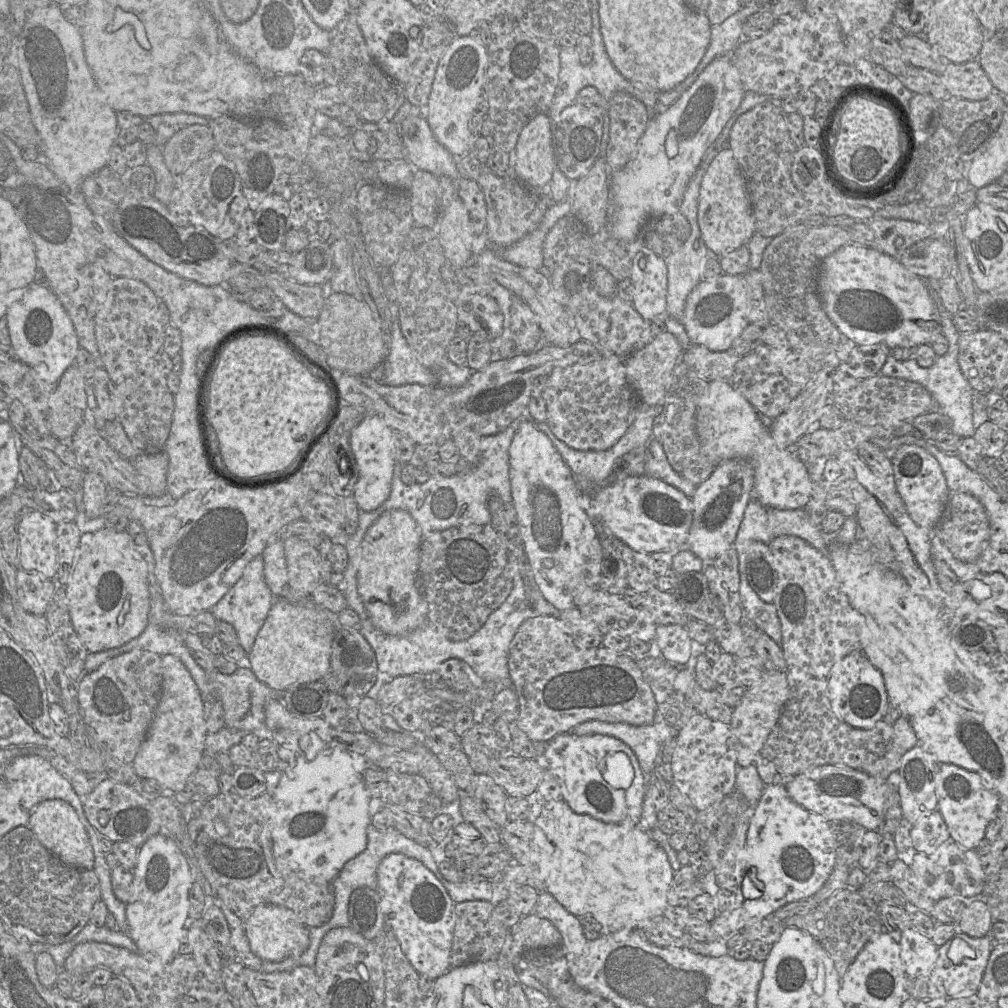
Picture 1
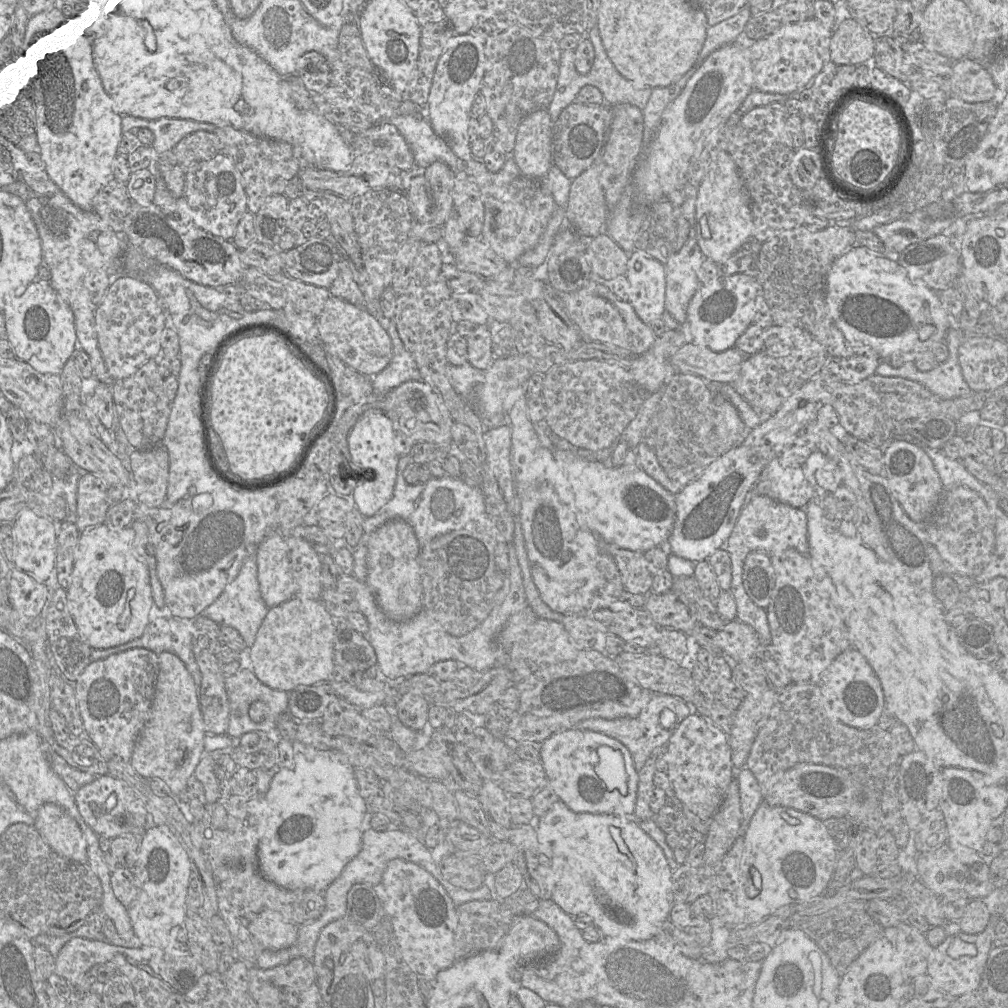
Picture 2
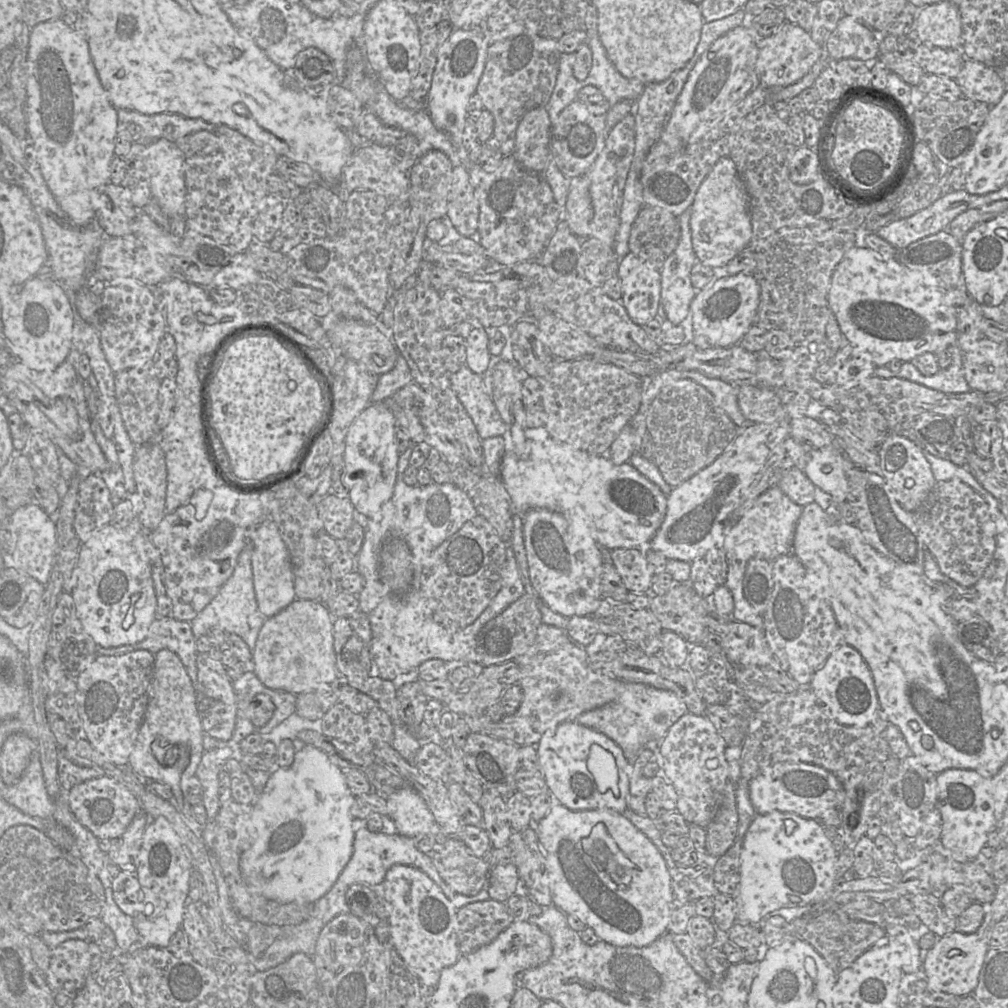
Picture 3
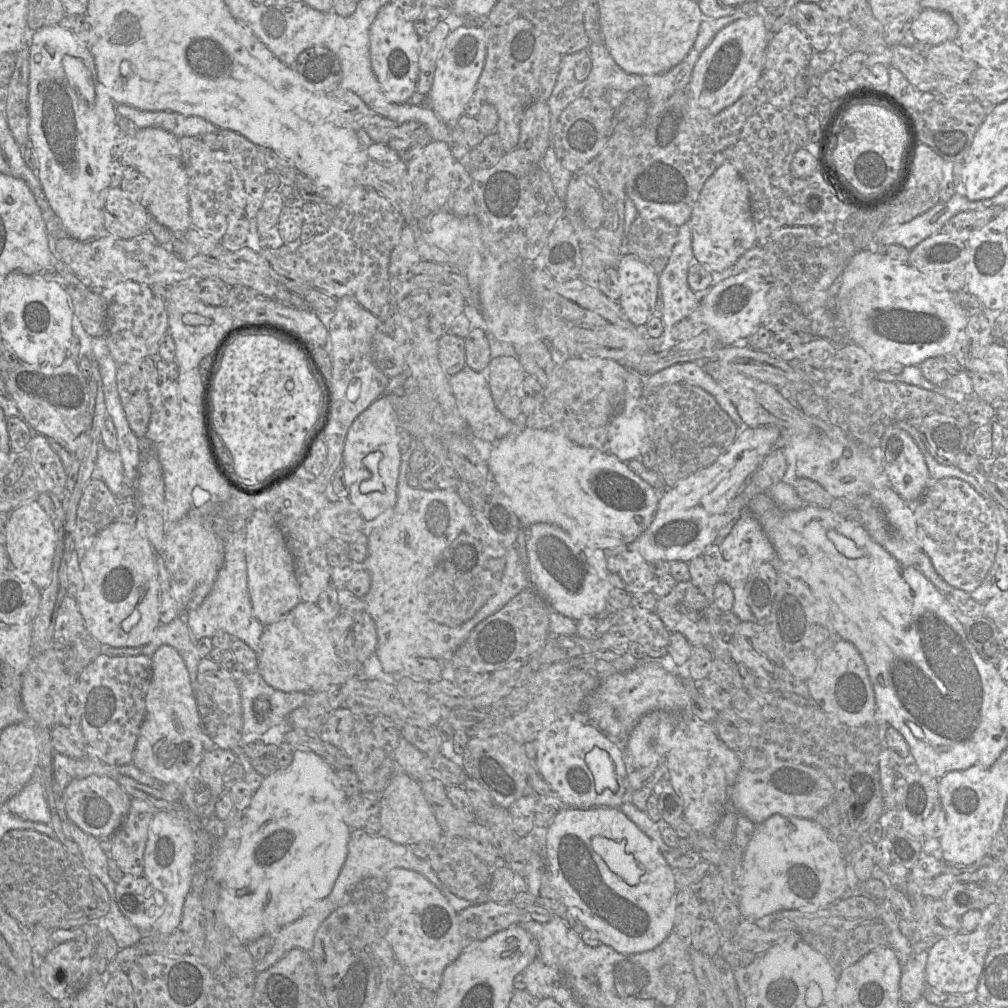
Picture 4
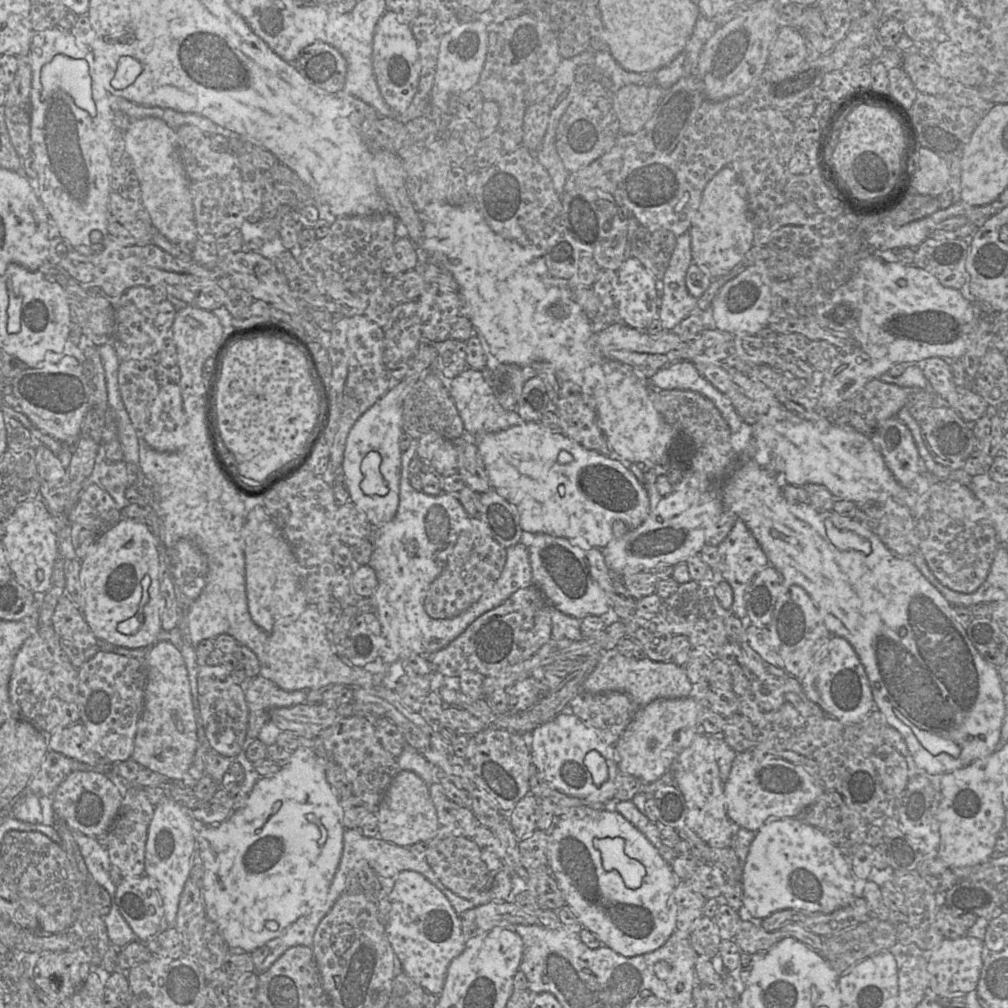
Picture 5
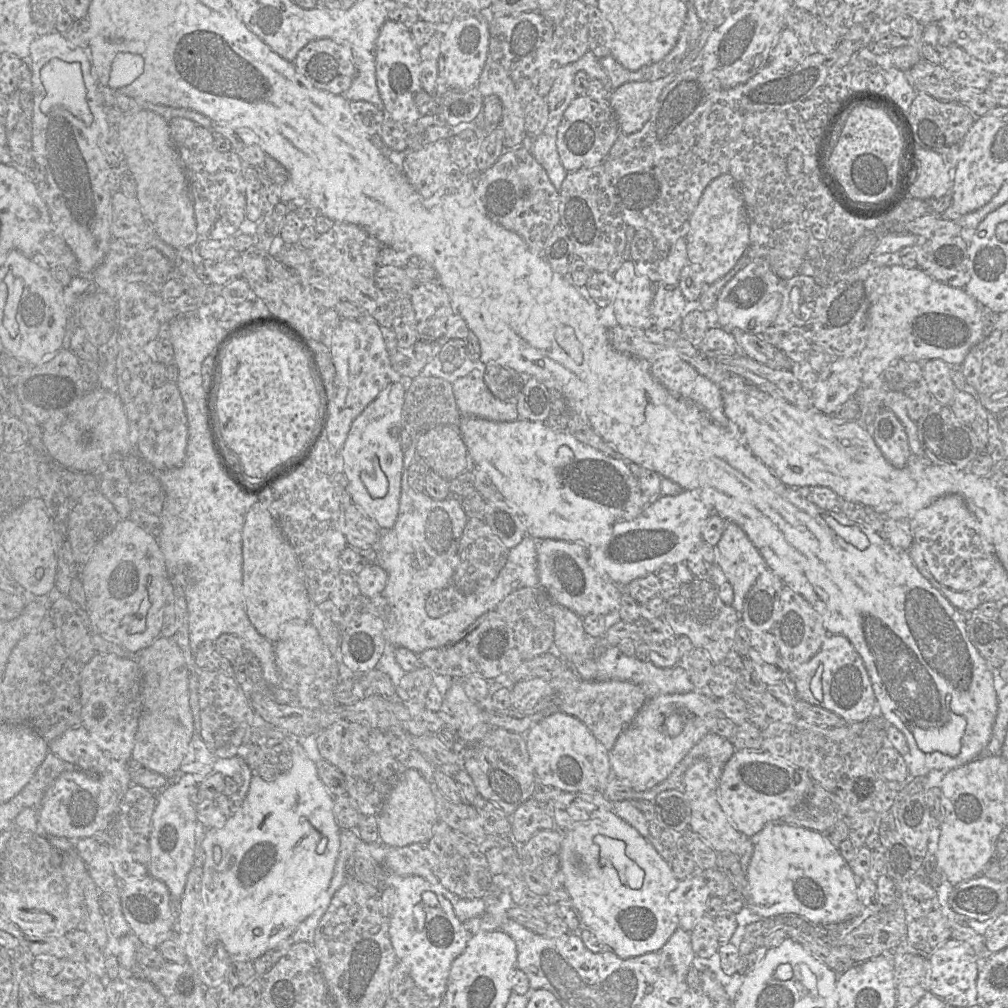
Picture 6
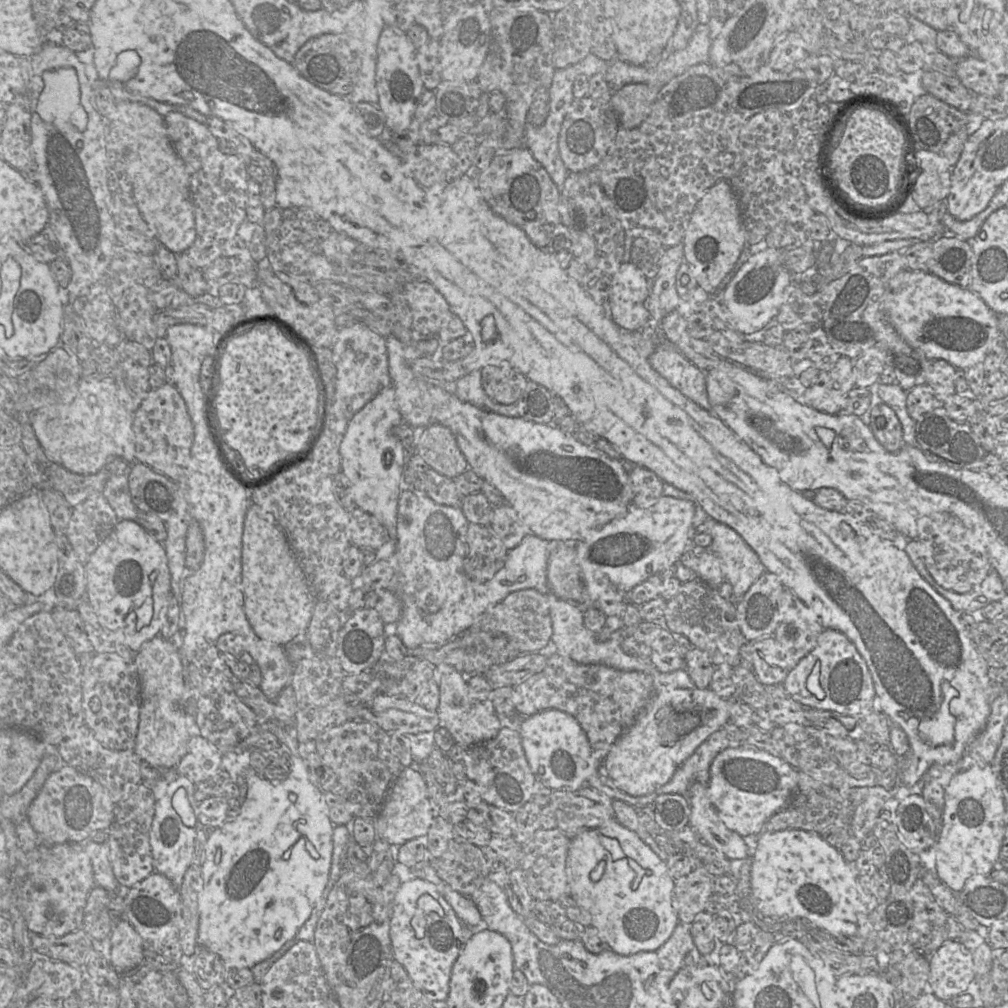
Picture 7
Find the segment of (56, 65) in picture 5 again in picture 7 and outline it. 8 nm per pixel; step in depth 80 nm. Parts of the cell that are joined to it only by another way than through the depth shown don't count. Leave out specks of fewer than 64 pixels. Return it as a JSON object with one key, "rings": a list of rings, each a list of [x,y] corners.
{"rings":[[[71,67],[47,70],[42,78],[44,89],[37,105],[42,120],[50,124],[56,120],[70,122],[79,131],[84,131],[88,115],[81,105],[76,70]]]}

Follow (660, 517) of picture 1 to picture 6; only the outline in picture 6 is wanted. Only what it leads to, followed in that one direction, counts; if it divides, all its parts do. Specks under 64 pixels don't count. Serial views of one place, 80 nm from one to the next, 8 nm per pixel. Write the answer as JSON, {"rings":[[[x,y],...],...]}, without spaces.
{"rings":[[[462,417],[458,430],[468,449],[472,465],[484,471],[504,500],[520,510],[527,535],[537,541],[562,540],[578,543],[585,548],[601,545],[610,538],[616,522],[635,519],[647,505],[644,504],[638,479],[626,462],[580,442],[567,431],[554,431],[545,422],[520,418],[510,422],[496,422]]]}

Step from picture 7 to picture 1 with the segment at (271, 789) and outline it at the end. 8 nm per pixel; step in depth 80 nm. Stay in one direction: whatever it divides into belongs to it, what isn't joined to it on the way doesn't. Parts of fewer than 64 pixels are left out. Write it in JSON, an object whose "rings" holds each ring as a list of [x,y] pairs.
{"rings":[[[329,746],[308,761],[306,755],[297,755],[294,767],[282,771],[282,776],[272,797],[275,802],[273,815],[273,855],[280,872],[294,872],[304,880],[331,883],[344,865],[363,852],[367,846],[367,830],[371,823],[370,795],[363,780],[366,766],[363,755],[354,755],[344,747]]]}

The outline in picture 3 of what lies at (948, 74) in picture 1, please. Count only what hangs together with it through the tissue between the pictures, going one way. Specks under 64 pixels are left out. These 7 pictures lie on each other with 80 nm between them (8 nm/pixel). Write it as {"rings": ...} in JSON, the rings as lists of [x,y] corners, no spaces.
{"rings":[[[966,59],[955,78],[963,97],[995,106],[1005,94],[1007,87],[997,70],[980,62]]]}

